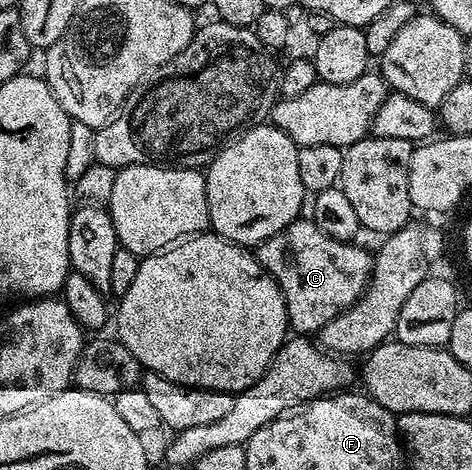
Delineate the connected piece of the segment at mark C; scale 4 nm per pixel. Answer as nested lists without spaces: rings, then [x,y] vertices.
[[[298,217],[267,241],[257,244],[257,260],[279,285],[294,332],[320,332],[327,321],[347,310],[365,292],[373,271],[373,255],[357,245],[331,237],[309,217]]]

